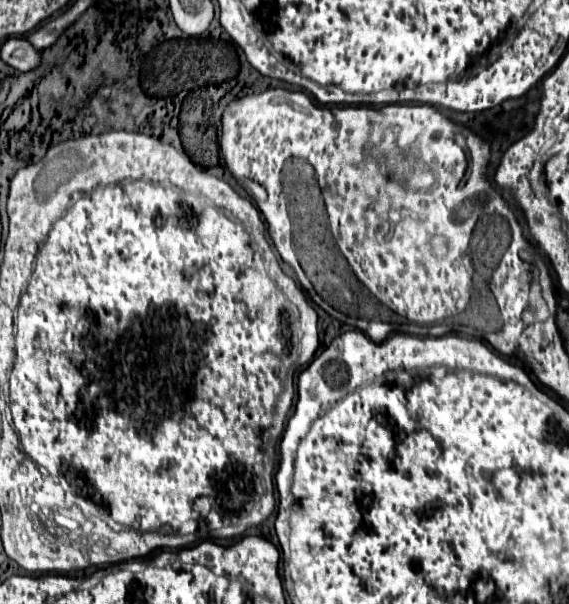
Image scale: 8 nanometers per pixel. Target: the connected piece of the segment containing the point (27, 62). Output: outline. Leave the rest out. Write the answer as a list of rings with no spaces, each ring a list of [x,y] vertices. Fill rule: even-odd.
[[[9,37],[1,45],[1,59],[17,71],[31,71],[39,67],[41,53],[25,37]]]

